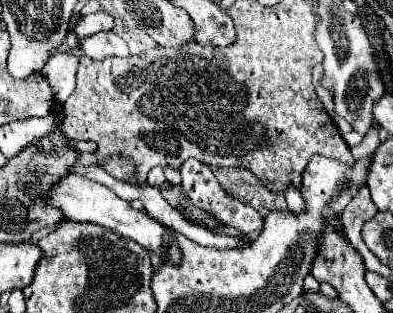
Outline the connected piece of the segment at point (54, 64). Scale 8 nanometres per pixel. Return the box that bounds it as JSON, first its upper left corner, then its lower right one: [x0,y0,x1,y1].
[43,54,77,102]

